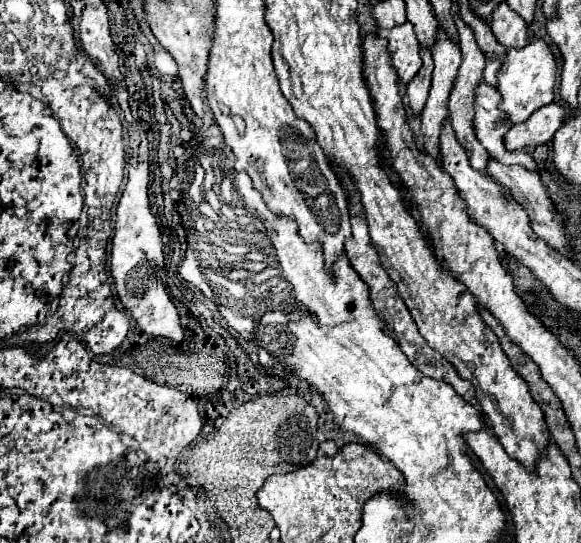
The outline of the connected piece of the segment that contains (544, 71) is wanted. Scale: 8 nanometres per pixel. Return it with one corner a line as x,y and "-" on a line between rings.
532,37
532,43
528,47
508,51
496,79
498,91
502,95
500,111
504,111
512,123
524,123
536,109
552,103
556,83
556,59
542,39

